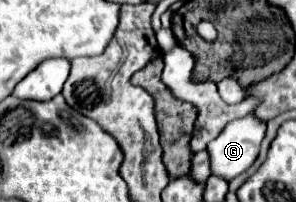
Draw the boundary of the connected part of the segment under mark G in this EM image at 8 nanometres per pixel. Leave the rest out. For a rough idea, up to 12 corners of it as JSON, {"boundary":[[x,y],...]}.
{"boundary":[[229,122],[207,146],[211,174],[229,182],[255,162],[265,124]]}

